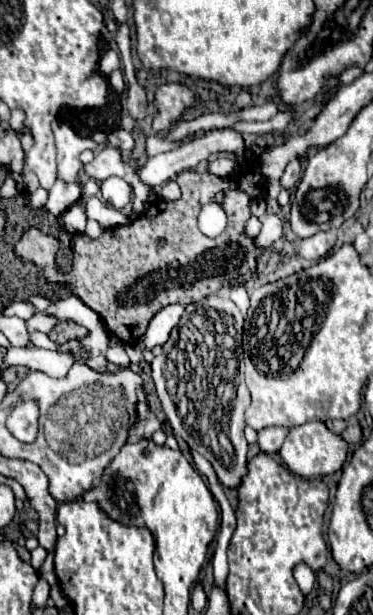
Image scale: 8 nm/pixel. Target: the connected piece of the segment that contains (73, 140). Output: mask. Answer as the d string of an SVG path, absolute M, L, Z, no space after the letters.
M53 122L53 134L57 144L57 172L65 182L75 182L83 168L79 154L87 148L95 148L91 138L81 138L67 122Z

